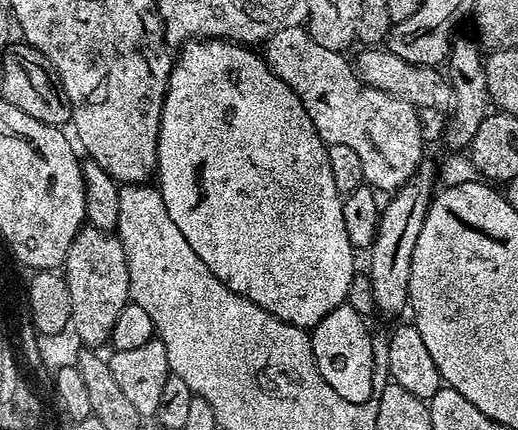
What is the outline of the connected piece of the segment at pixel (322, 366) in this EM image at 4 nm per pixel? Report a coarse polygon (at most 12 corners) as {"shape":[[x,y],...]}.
{"shape":[[343,303],[310,331],[315,368],[347,403],[374,395],[367,322]]}

